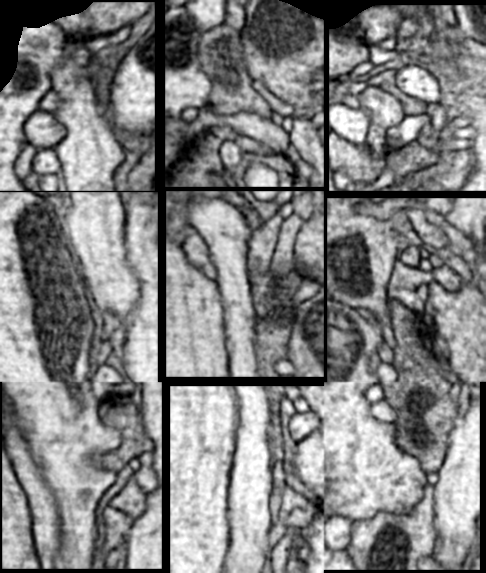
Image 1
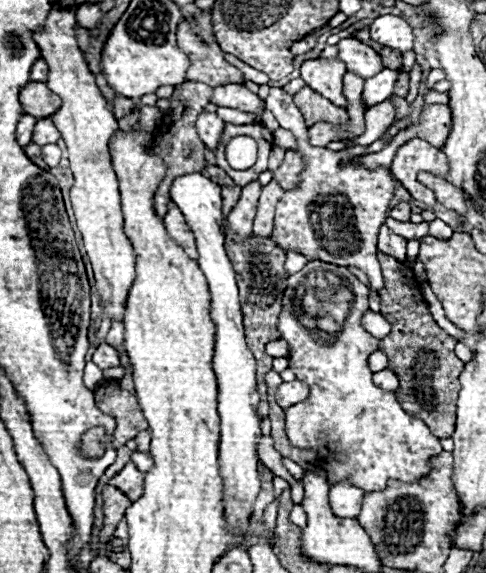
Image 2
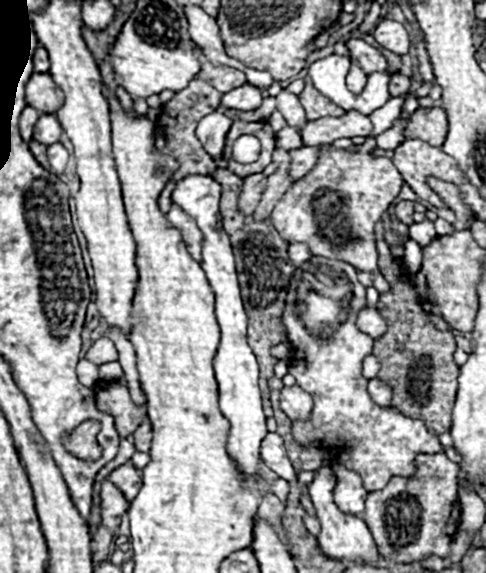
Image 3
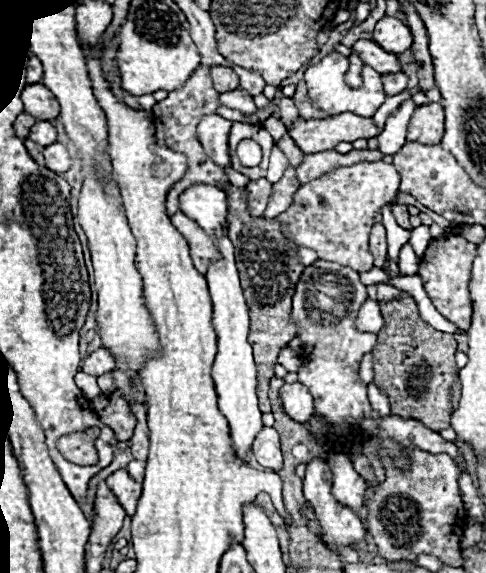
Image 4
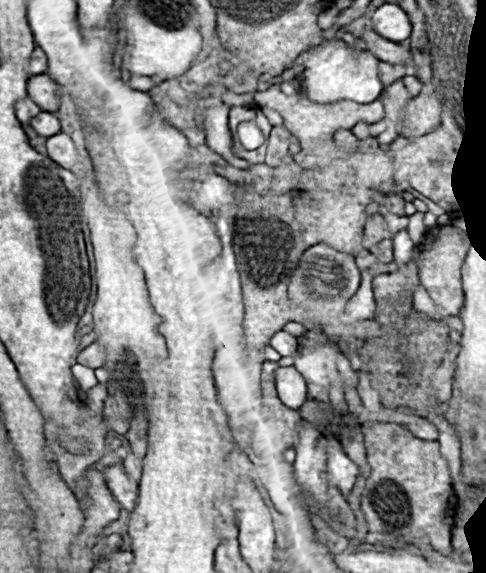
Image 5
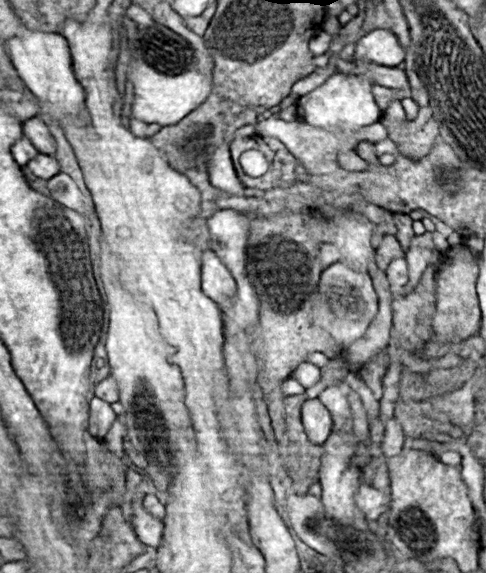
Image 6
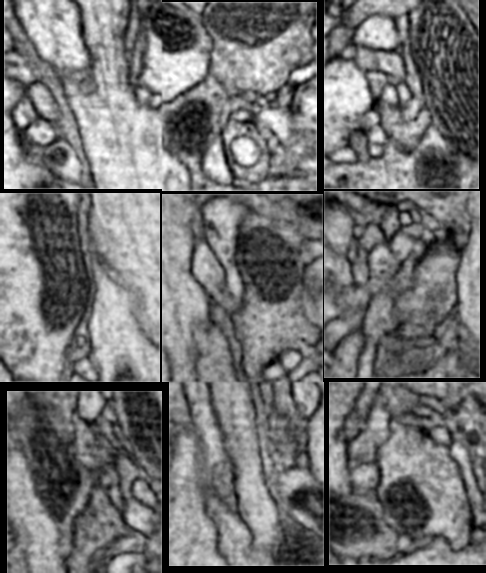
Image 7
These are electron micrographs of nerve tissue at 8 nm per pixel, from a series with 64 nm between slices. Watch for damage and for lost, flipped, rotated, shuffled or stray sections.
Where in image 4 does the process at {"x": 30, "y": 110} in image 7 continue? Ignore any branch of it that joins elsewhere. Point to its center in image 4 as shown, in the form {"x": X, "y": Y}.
{"x": 23, "y": 123}

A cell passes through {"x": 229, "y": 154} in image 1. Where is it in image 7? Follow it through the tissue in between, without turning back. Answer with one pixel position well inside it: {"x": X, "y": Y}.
{"x": 215, "y": 166}

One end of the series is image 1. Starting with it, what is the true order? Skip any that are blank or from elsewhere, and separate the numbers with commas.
1, 2, 3, 4, 5, 6, 7

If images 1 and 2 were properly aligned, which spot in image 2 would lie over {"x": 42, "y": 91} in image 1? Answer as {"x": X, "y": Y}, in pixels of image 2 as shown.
{"x": 32, "y": 60}

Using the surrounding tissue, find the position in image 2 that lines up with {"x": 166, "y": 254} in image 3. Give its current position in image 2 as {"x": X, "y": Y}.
{"x": 167, "y": 259}

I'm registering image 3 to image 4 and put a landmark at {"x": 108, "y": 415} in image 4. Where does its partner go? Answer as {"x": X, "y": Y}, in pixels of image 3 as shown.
{"x": 108, "y": 408}

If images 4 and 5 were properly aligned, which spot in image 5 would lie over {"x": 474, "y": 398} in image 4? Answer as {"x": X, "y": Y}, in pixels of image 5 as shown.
{"x": 467, "y": 387}

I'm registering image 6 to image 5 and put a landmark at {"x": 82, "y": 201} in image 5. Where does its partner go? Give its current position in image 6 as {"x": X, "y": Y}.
{"x": 88, "y": 238}

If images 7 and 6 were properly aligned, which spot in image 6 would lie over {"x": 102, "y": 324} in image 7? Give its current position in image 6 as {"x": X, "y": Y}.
{"x": 119, "y": 345}

